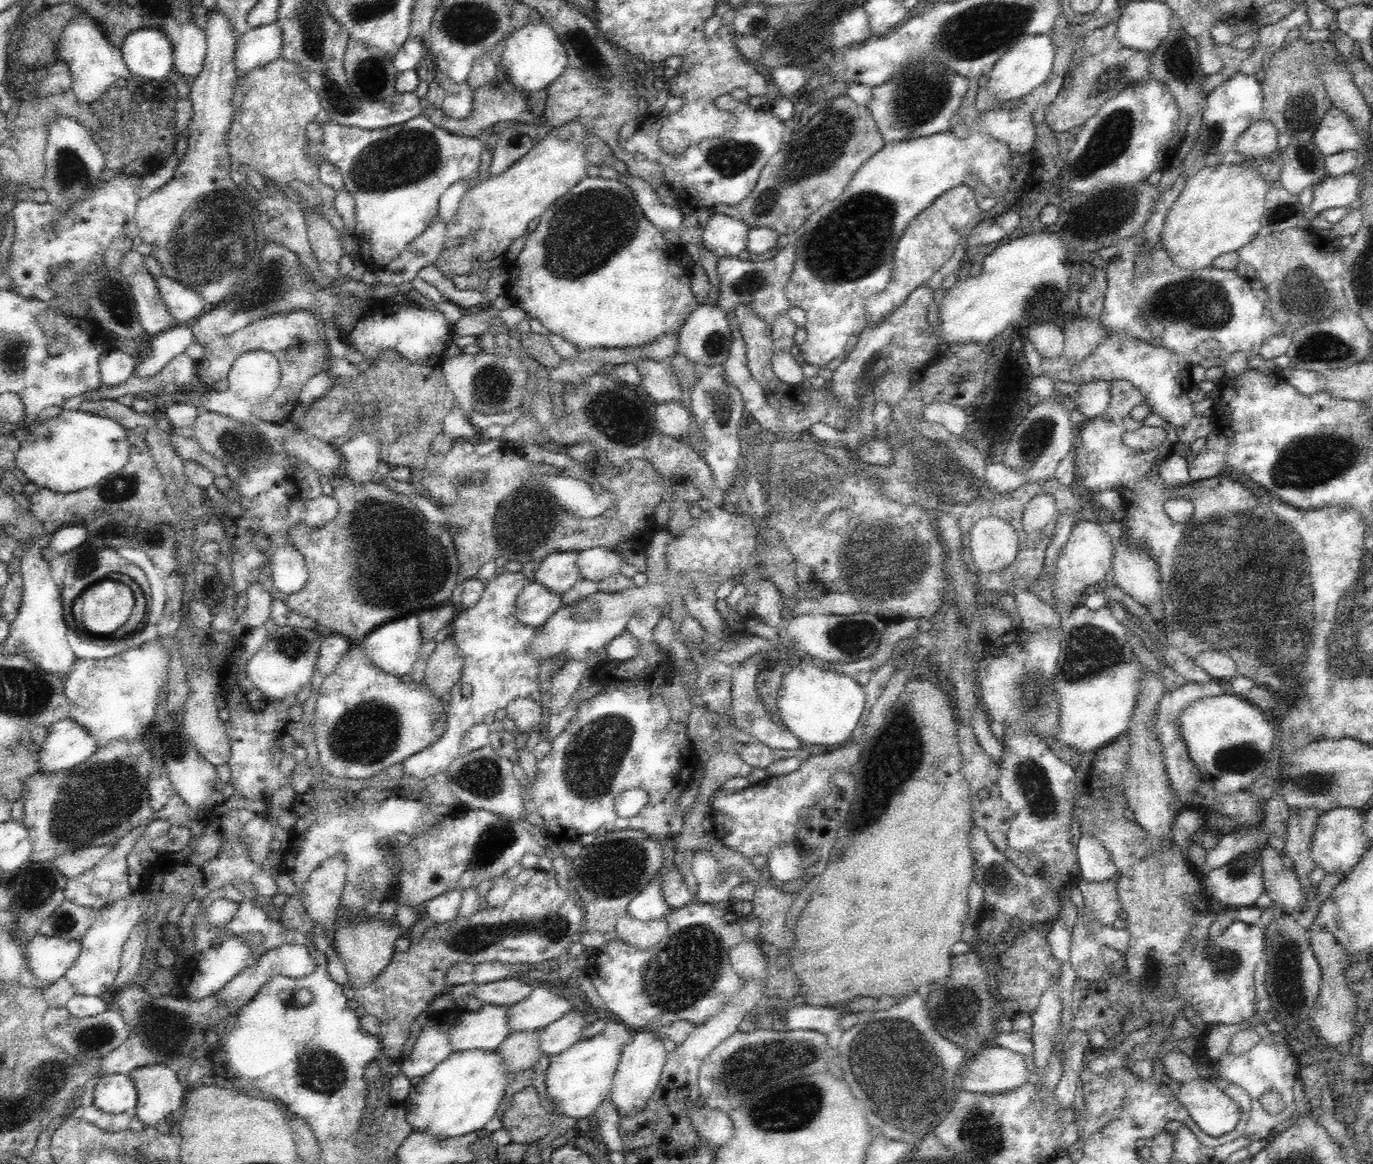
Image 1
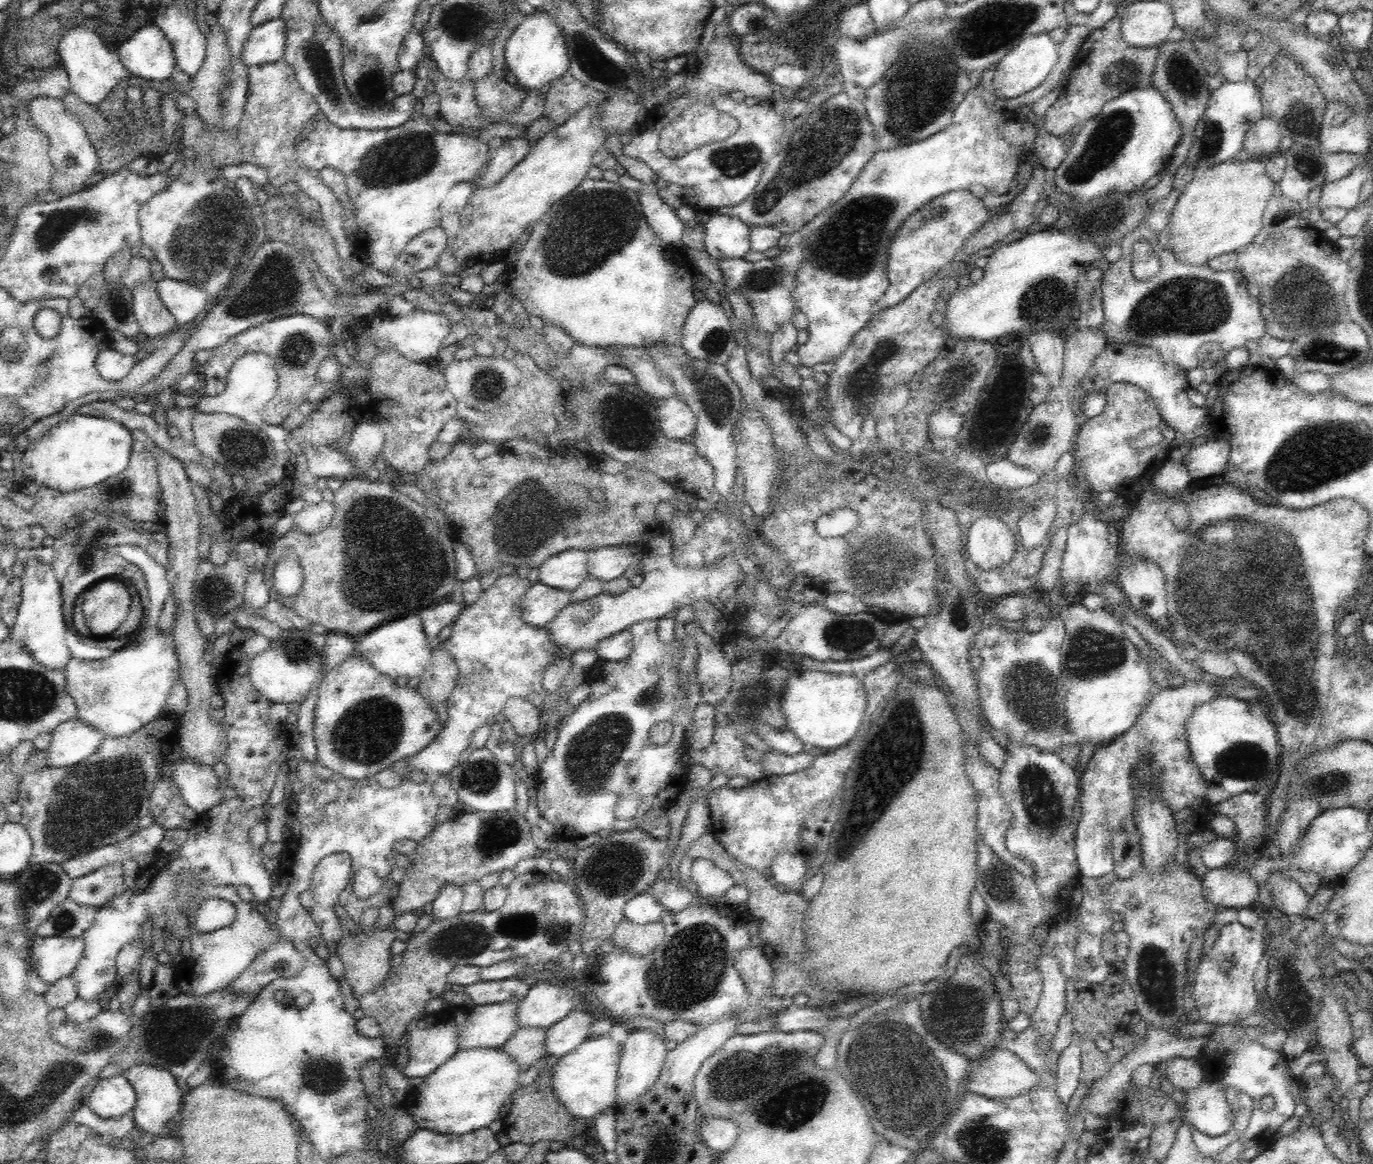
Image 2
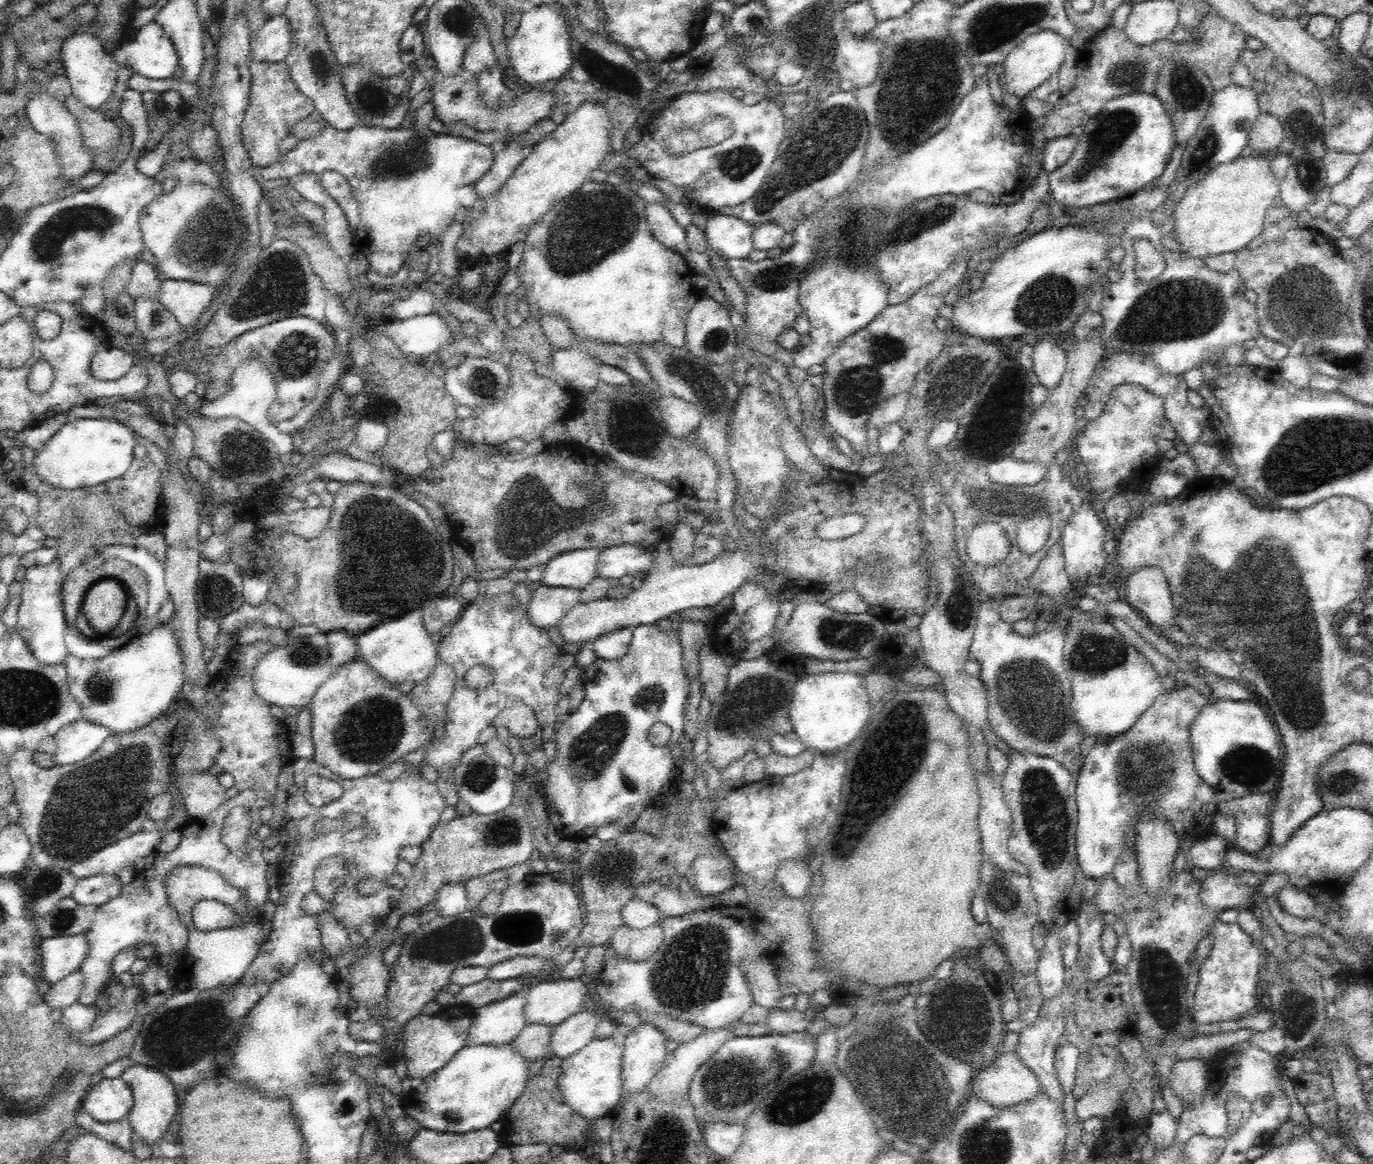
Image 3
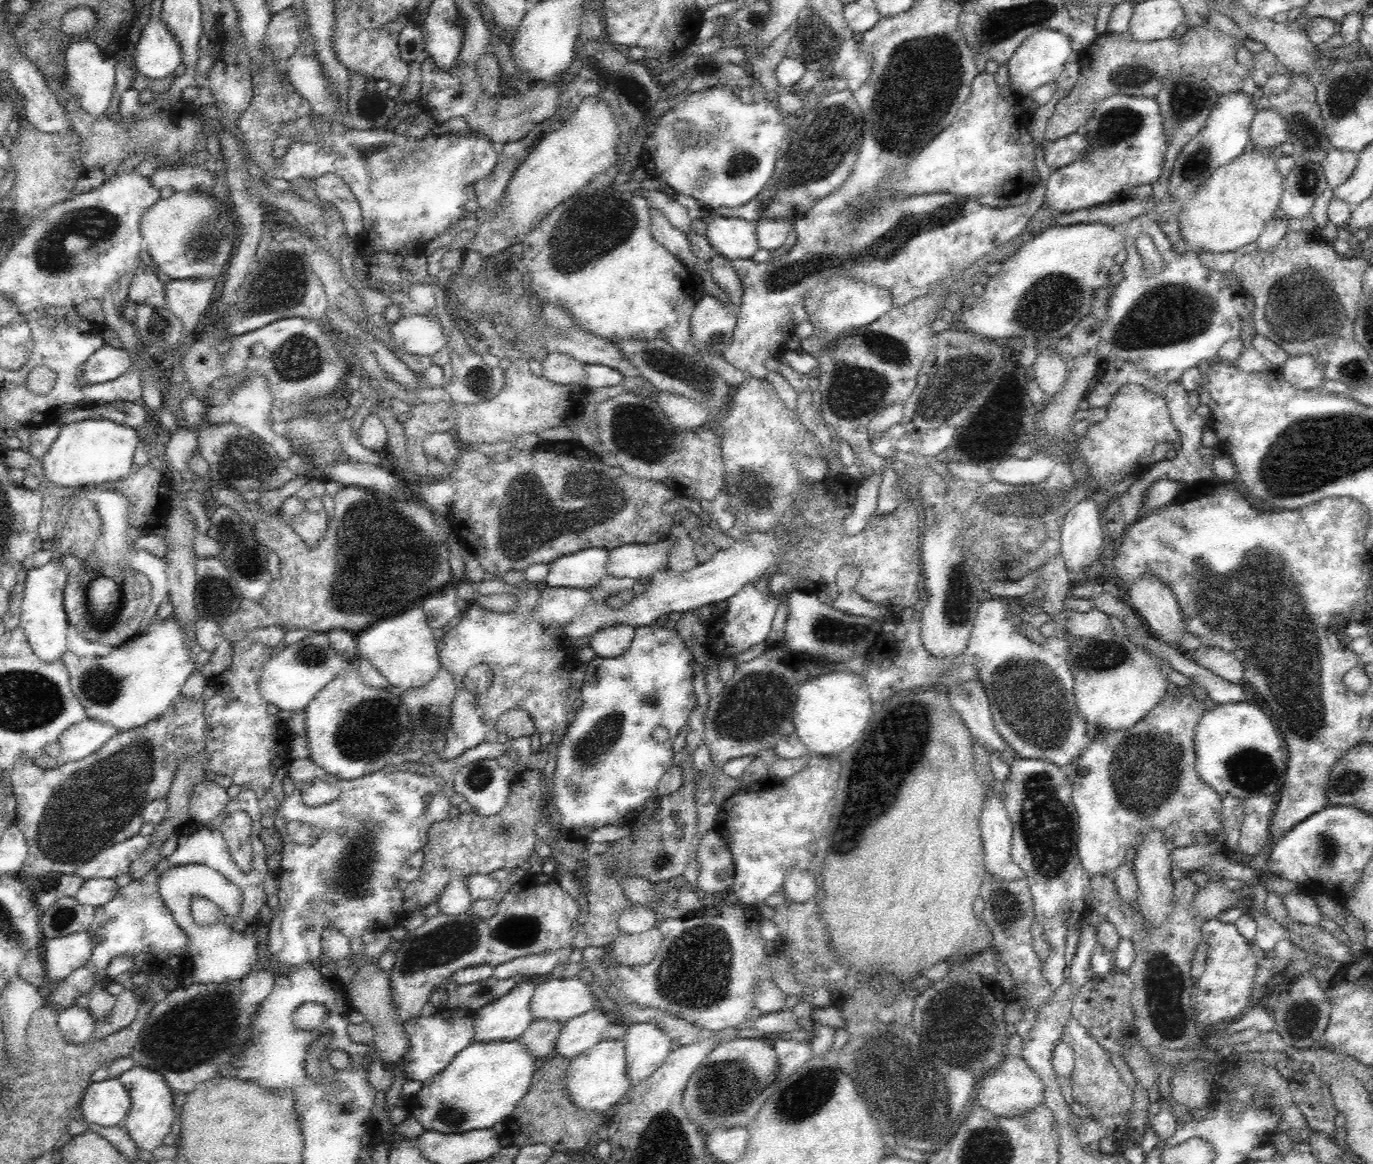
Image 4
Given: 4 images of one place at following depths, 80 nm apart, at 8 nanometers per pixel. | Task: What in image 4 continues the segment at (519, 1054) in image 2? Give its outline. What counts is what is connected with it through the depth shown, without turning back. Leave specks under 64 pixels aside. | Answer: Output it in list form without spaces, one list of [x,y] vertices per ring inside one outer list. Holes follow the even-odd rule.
[[[533,1020],[521,1034],[519,1041],[534,1060],[545,1061],[554,1053],[556,1038],[562,1026],[558,1021]]]

